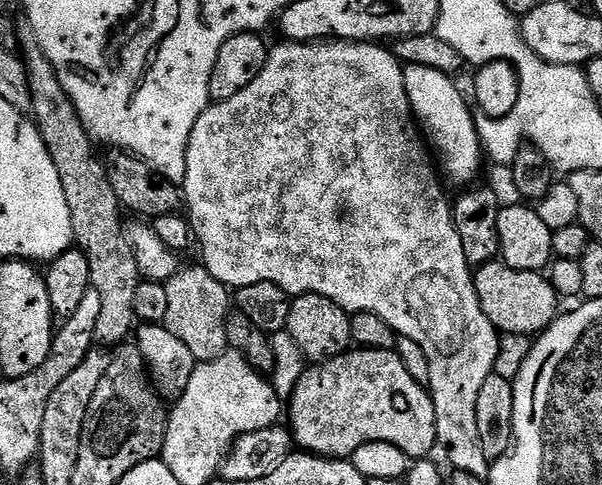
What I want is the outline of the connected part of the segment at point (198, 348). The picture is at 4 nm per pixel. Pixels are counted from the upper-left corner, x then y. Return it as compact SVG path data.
M202 265L180 268L172 278L166 280L164 287L168 294L168 312L163 325L189 346L196 362L215 360L226 354L229 348L225 325L231 312L230 290Z

